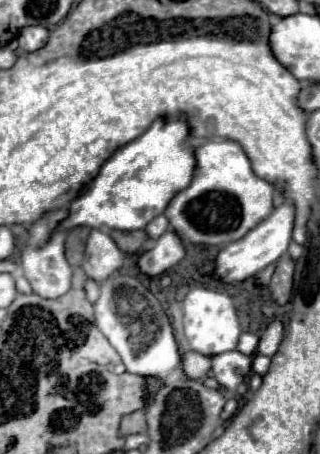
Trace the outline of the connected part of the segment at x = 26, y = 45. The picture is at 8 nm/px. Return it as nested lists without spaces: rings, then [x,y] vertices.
[[[25,26],[19,30],[17,42],[23,52],[33,52],[33,50],[39,50],[41,46],[45,46],[47,36],[49,36],[49,32],[45,26]]]

